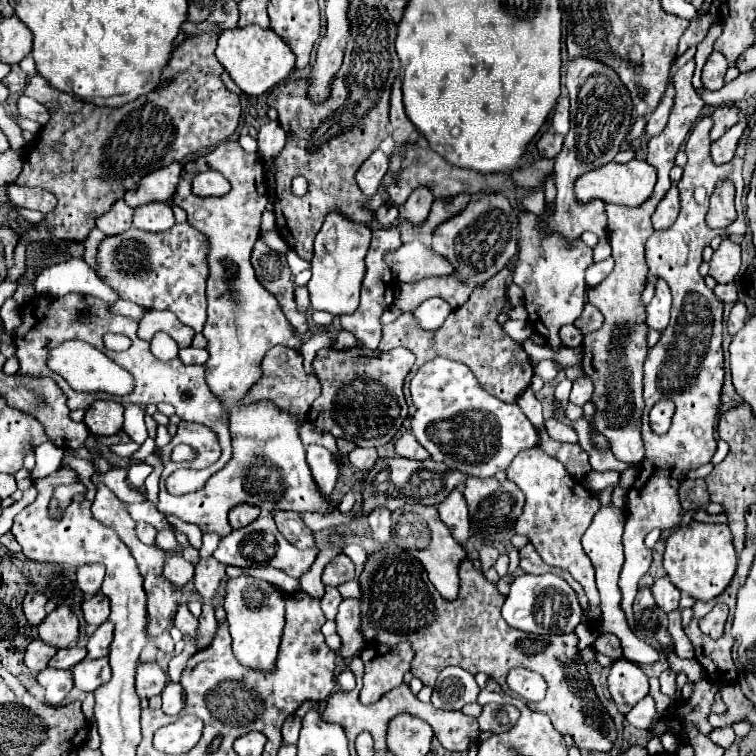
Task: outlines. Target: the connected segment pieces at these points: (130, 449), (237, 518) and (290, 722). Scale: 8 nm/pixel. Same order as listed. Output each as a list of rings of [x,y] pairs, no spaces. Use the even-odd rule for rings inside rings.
[[[126,442],[126,444],[116,444],[116,446],[110,446],[110,450],[120,456],[120,458],[130,458],[140,446],[134,444],[134,442]]]
[[[238,504],[230,510],[228,514],[228,520],[230,520],[230,526],[232,528],[242,528],[242,526],[248,526],[250,522],[254,522],[258,518],[260,510],[256,506],[250,506],[250,504]]]
[[[292,714],[286,718],[284,726],[282,726],[282,736],[284,736],[284,742],[286,744],[292,744],[292,742],[298,742],[298,736],[300,736],[300,728],[302,728],[302,720]]]

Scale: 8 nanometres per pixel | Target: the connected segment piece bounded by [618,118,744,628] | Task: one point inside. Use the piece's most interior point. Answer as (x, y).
(686, 365)

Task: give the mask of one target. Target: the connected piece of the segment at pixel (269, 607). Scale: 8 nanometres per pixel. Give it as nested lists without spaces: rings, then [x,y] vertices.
[[[252,576],[228,578],[224,610],[234,640],[232,642],[234,656],[244,666],[256,670],[272,670],[282,638],[282,628],[284,628],[284,594],[260,578],[252,578]]]

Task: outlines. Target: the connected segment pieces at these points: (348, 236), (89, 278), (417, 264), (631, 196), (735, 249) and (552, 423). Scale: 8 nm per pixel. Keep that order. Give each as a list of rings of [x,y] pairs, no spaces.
[[[332,212],[326,216],[320,232],[314,240],[314,258],[312,258],[312,278],[308,282],[310,306],[312,310],[326,310],[334,316],[350,314],[358,308],[360,286],[366,274],[366,252],[370,246],[370,226],[364,222],[348,220],[344,214]]]
[[[68,258],[64,262],[44,268],[38,274],[34,288],[36,294],[52,298],[62,298],[66,294],[88,294],[88,296],[98,296],[104,302],[118,300],[116,292],[104,286],[104,282],[96,278],[94,270],[82,258]]]
[[[420,240],[402,244],[396,252],[390,252],[386,256],[386,264],[400,282],[420,282],[422,278],[454,274],[450,262],[440,254],[434,254],[430,246]]]
[[[630,160],[626,164],[616,164],[610,162],[594,172],[584,174],[582,178],[576,180],[576,198],[580,202],[588,202],[594,198],[600,198],[604,202],[614,202],[614,204],[622,204],[622,206],[642,206],[642,202],[646,202],[652,194],[656,186],[656,170],[646,162],[646,160]]]
[[[724,238],[720,248],[714,252],[710,260],[710,276],[718,284],[728,284],[734,282],[738,270],[740,270],[740,246]]]
[[[546,420],[544,428],[546,428],[546,432],[548,432],[548,436],[550,436],[552,440],[558,442],[578,443],[577,433],[572,428],[568,428],[566,424],[558,422],[558,420]]]

